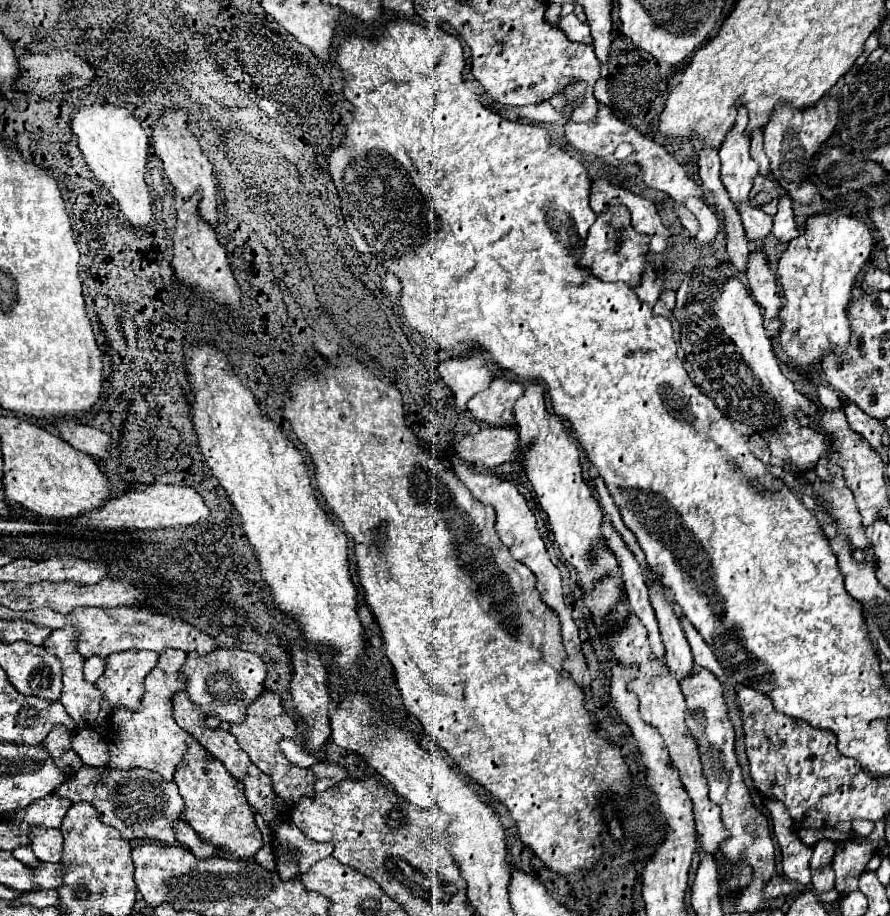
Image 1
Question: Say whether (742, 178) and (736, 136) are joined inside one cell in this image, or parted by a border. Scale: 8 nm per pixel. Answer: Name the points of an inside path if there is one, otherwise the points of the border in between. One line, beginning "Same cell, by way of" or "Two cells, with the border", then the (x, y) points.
Same cell, by way of (745, 159)

